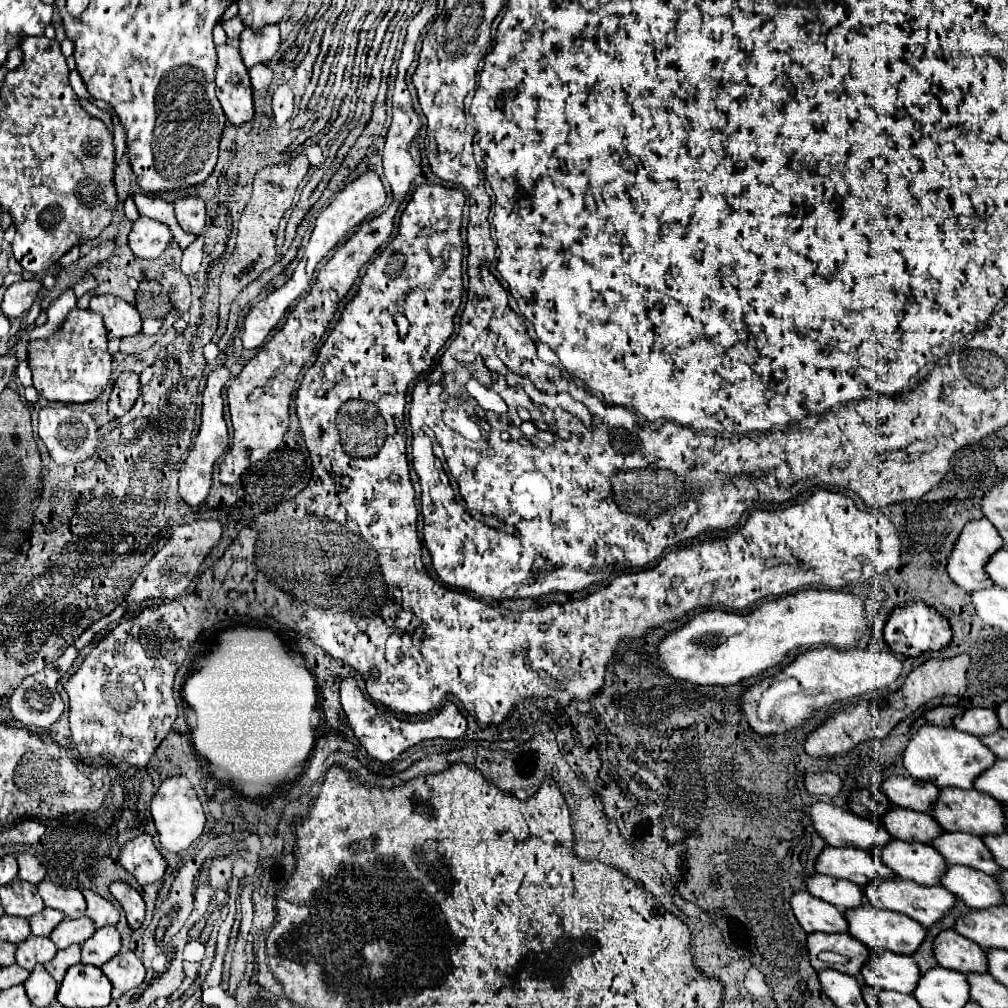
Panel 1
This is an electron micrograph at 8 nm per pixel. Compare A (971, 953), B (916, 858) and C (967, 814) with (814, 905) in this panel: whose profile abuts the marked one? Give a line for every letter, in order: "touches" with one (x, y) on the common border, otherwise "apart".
A: apart
B: apart
C: apart

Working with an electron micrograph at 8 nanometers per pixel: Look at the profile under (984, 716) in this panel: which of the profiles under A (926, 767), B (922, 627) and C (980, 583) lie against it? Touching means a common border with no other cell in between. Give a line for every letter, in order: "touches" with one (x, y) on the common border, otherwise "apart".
A: touches (964, 731)
B: apart
C: apart

